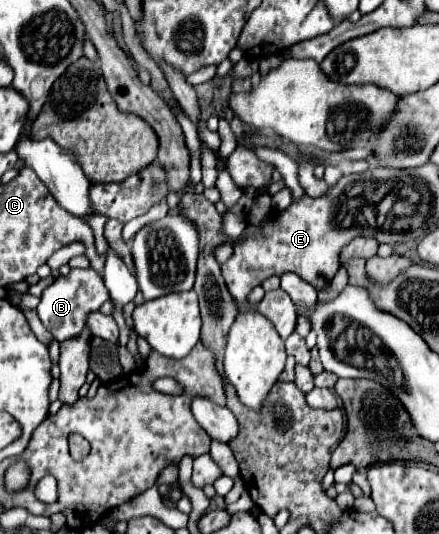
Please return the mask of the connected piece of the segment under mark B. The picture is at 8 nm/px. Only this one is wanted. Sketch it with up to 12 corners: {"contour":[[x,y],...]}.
{"contour":[[71,269],[37,311],[57,341],[77,337],[107,299],[93,269]]}

